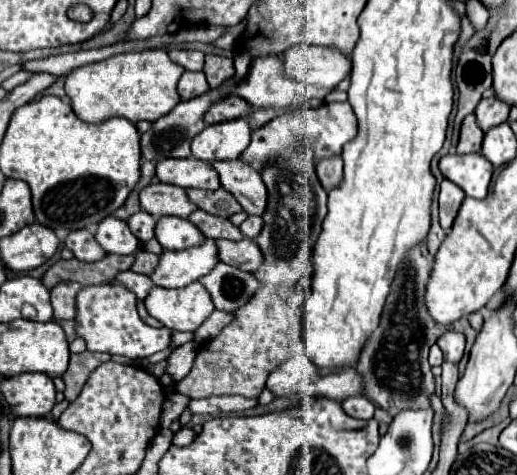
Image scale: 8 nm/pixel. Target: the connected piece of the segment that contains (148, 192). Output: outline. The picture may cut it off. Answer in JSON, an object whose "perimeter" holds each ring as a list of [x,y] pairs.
{"perimeter":[[[161,181],[151,183],[141,191],[139,203],[141,203],[141,209],[147,211],[149,215],[153,215],[155,219],[159,219],[163,215],[177,215],[177,217],[187,219],[191,215],[191,211],[195,211],[195,205],[191,205],[191,201],[187,201],[185,189],[167,185]]]}

